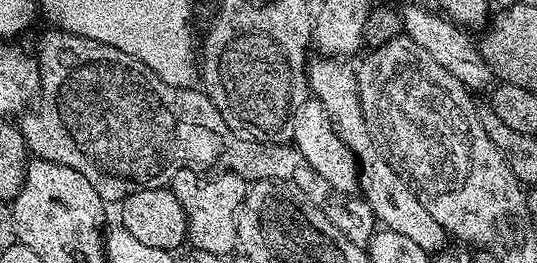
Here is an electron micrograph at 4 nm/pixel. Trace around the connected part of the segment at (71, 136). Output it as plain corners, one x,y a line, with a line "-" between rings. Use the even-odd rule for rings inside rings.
50,28
39,40
38,54
36,53
38,71
42,77
40,97
33,108
21,115
20,129
27,151
35,158
76,168
76,172
80,172
80,176
84,176
88,184
96,188
106,204
121,203
133,190
169,187
176,172
185,169
210,172
217,168
222,172
239,174
251,183
264,180
287,181
300,188
304,197
316,208
320,208
324,216
328,216
328,220
332,220
332,224
340,228
348,240
360,247
369,243
370,236
376,229
376,219
365,198
347,196
334,190
332,184
312,168
295,145
259,140
231,130
224,116
220,116
216,104
212,104
205,92
201,89
185,90
182,86
162,82
161,76
134,54
137,53
120,46
81,38
70,30

